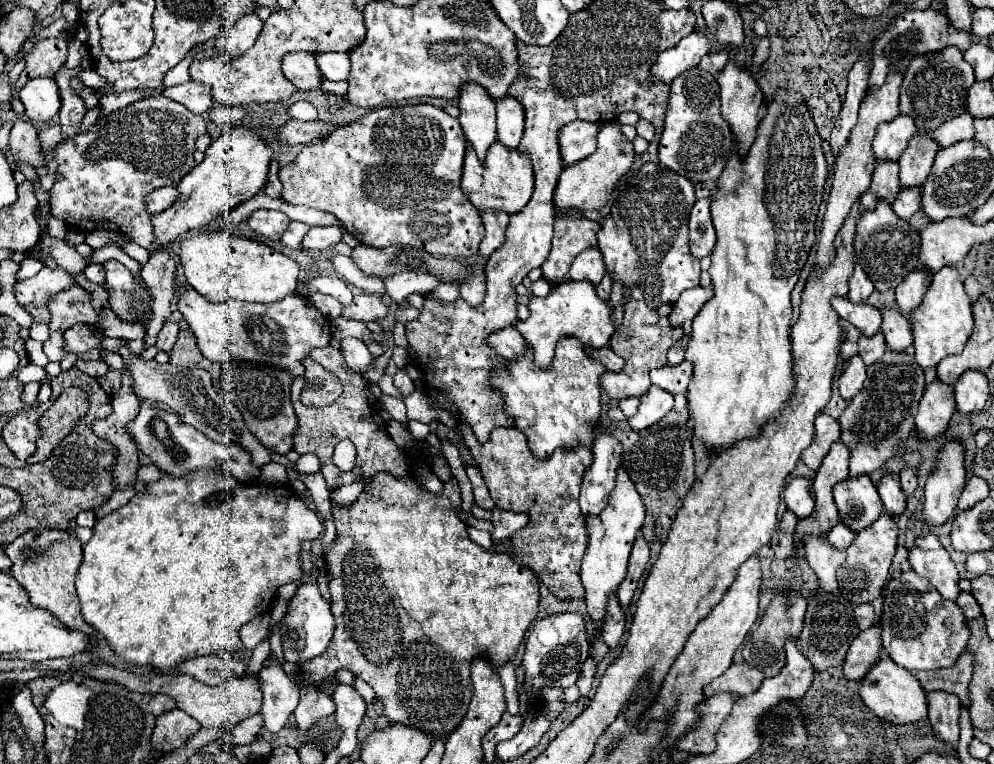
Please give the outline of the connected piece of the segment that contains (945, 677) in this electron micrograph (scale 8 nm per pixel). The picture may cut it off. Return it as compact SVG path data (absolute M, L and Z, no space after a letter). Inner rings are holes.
M967 651L959 657L955 667L939 669L939 671L919 671L919 673L915 673L915 677L919 679L919 683L925 691L939 689L939 691L955 693L959 697L961 705L967 707L969 705L967 685L973 675L973 661L975 661L975 657L971 655L971 651Z

